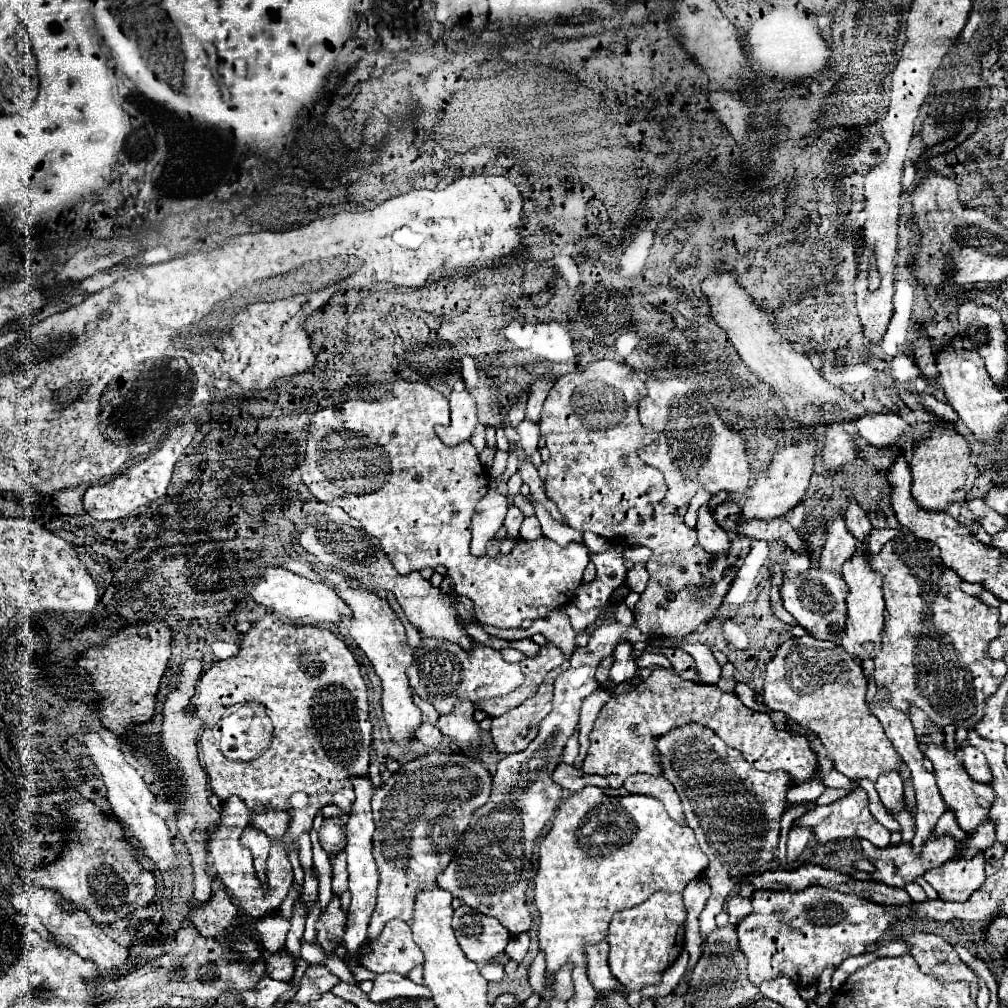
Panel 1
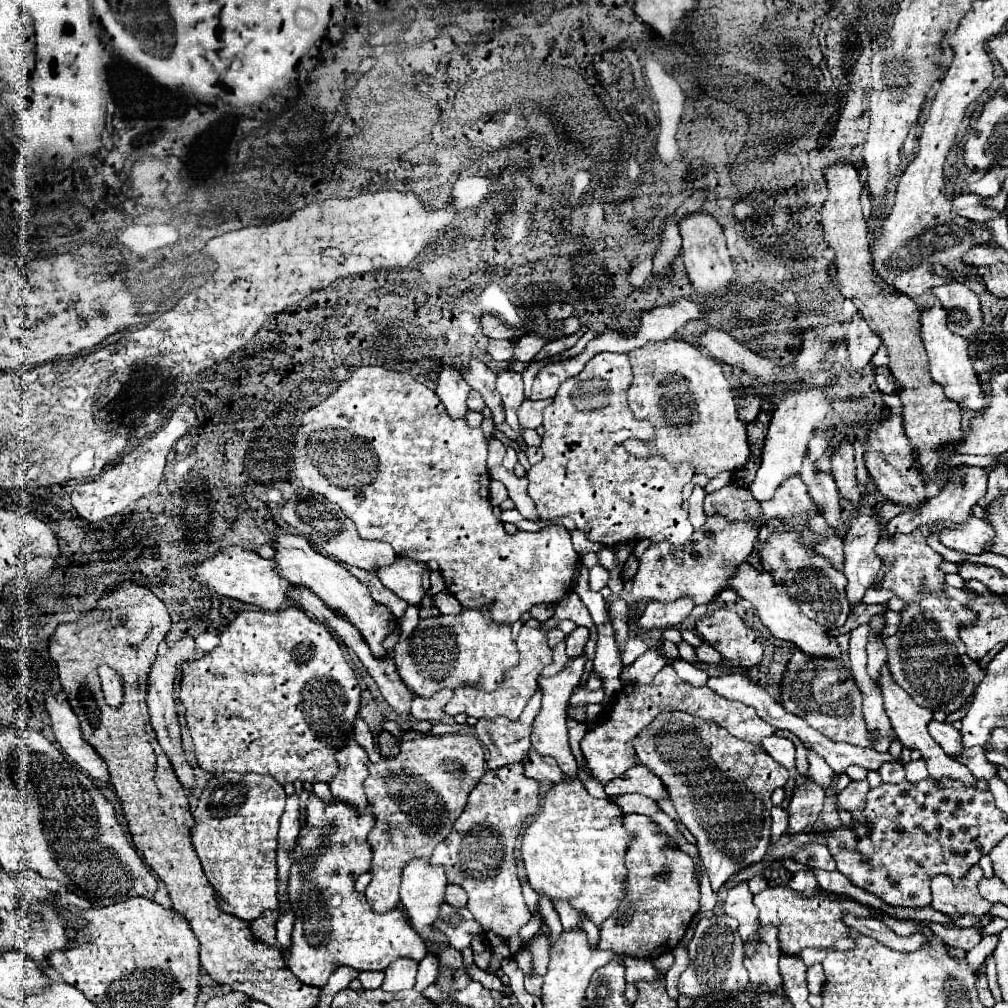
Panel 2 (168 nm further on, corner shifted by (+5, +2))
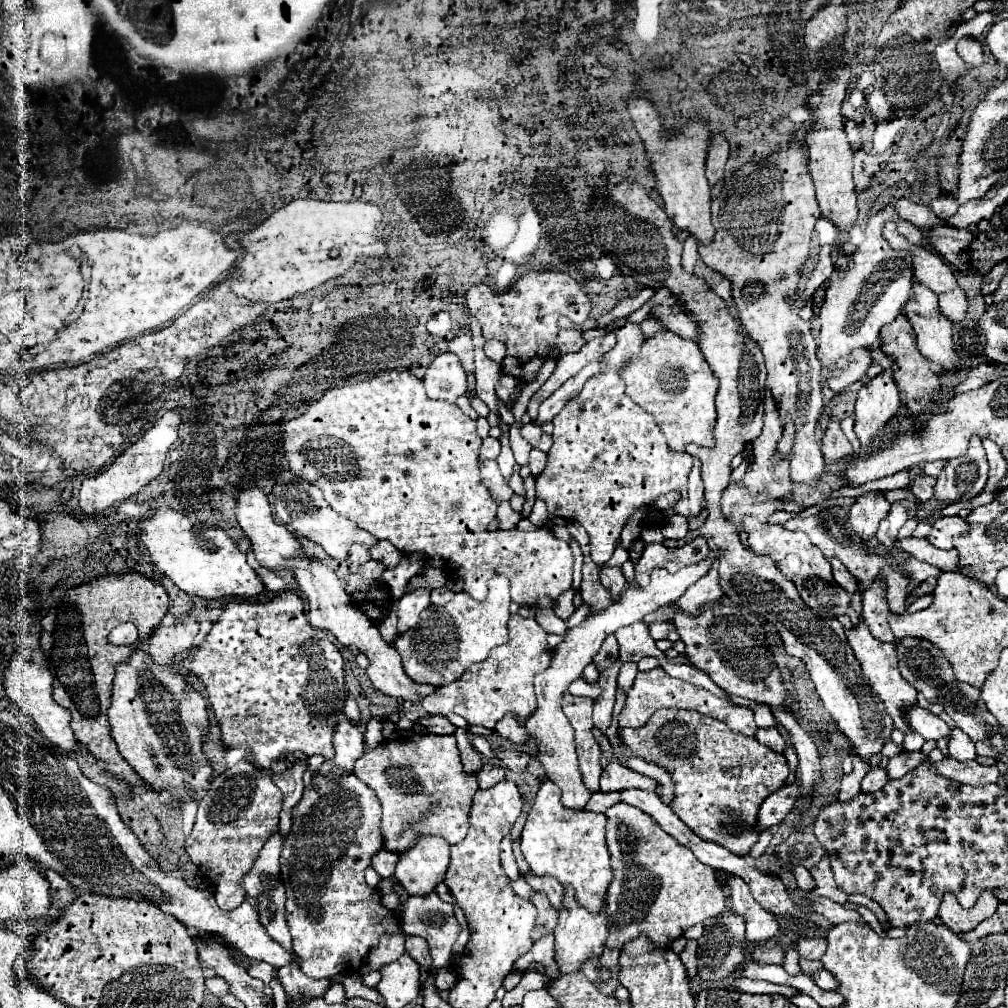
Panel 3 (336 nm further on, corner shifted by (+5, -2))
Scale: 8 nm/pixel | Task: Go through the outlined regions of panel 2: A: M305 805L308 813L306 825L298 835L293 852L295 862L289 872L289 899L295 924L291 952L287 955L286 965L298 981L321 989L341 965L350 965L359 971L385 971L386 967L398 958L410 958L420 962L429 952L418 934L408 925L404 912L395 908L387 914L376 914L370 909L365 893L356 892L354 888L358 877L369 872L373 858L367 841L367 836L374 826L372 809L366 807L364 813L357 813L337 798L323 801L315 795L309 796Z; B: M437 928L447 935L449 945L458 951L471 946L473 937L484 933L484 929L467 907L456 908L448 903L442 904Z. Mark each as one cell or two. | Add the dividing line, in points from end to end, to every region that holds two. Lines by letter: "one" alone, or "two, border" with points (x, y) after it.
A: one
B: one

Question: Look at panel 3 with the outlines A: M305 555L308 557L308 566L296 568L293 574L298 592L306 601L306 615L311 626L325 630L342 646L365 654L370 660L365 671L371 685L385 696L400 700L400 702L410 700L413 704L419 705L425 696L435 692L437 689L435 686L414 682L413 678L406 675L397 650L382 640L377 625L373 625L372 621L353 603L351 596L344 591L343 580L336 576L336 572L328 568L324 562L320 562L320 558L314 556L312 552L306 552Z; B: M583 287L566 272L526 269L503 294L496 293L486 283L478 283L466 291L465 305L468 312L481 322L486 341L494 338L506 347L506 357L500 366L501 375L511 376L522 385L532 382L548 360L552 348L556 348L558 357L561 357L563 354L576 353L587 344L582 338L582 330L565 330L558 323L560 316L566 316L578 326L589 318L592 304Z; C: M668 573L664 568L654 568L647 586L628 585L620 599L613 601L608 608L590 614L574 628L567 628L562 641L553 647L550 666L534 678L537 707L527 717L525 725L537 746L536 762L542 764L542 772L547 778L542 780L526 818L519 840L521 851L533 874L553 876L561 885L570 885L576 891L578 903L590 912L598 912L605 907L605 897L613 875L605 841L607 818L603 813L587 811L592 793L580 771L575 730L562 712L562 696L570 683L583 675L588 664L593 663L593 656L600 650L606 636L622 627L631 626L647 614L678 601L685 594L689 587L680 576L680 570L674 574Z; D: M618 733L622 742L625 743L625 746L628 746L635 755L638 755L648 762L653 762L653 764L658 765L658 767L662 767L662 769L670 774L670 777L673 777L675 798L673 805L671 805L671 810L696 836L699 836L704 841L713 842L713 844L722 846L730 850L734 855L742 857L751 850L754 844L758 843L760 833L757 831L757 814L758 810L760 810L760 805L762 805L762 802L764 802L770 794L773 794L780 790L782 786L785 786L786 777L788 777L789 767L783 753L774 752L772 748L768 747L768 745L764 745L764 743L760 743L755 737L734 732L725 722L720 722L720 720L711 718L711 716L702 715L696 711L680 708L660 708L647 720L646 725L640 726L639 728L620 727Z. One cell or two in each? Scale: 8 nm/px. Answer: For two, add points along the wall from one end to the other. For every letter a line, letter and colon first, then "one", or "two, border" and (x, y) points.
A: one
B: one
C: two, border (546, 779), (550, 779), (557, 785), (560, 790), (561, 803), (565, 807), (586, 811)
D: one

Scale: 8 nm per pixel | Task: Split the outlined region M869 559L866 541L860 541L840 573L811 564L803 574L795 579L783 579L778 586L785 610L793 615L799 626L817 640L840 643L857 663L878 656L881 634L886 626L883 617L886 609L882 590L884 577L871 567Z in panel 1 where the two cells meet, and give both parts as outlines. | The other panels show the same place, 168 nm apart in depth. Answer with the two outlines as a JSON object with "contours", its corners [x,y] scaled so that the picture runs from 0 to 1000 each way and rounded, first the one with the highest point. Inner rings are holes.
{"contours":[[[[853,537],[852,543],[848,545],[842,556],[839,556],[834,566],[841,581],[841,588],[839,618],[837,630],[833,634],[833,642],[836,642],[850,658],[871,651],[874,644],[874,629],[877,628],[879,621],[876,612],[879,604],[875,585],[877,572],[864,563],[862,555],[859,537]]],[[[805,560],[801,566],[789,574],[777,574],[772,583],[779,605],[787,610],[802,629],[811,635],[833,638],[839,618],[841,588],[841,581],[834,567],[815,565],[811,560]]]]}

